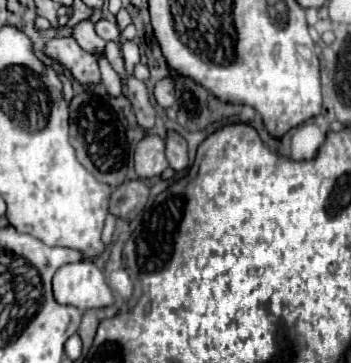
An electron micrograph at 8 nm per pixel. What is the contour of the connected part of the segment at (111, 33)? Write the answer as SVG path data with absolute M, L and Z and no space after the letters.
M99 20L99 22L95 24L95 30L97 30L97 34L99 34L101 38L111 40L111 42L115 42L115 44L121 40L121 30L119 30L119 26L117 26L115 22Z

